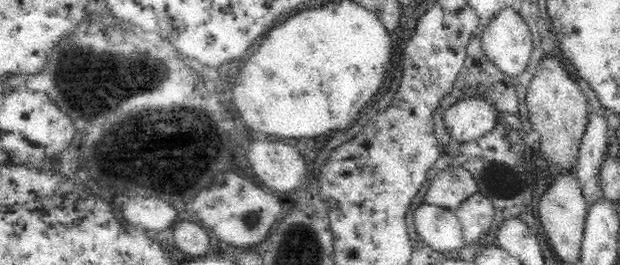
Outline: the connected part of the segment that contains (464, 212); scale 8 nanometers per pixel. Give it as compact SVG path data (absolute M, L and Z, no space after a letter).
M476 191L465 198L454 211L461 224L463 240L469 243L480 238L482 233L489 229L494 207L489 198Z

